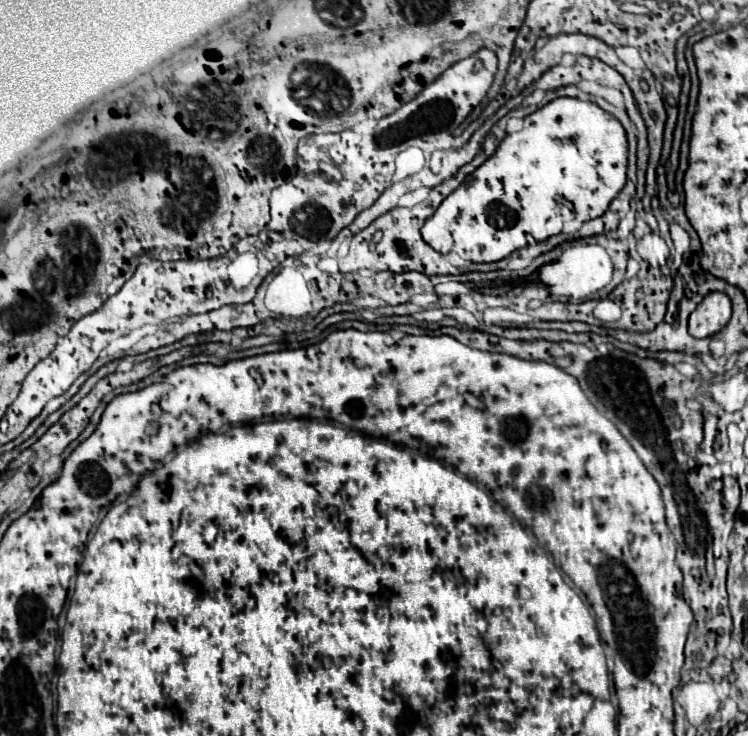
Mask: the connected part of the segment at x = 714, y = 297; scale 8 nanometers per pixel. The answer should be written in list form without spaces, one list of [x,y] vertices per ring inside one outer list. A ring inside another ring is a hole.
[[[710,292],[690,314],[690,334],[710,338],[720,332],[732,316],[732,302],[724,292]]]

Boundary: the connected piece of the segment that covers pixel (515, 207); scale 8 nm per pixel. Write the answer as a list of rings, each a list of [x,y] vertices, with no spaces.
[[[556,98],[552,102],[548,102],[546,106],[538,108],[536,112],[528,114],[524,118],[524,128],[520,132],[514,132],[514,134],[506,134],[506,138],[500,142],[500,146],[496,148],[496,152],[482,164],[478,166],[450,196],[446,196],[442,200],[442,204],[438,206],[438,210],[434,212],[434,216],[430,216],[424,226],[422,226],[422,232],[424,232],[424,242],[430,244],[436,252],[440,254],[448,254],[448,252],[456,252],[458,256],[462,256],[464,260],[468,262],[498,262],[506,256],[510,256],[512,252],[524,248],[526,244],[532,246],[532,244],[538,244],[538,242],[544,242],[548,240],[550,236],[556,236],[562,232],[562,224],[568,222],[568,220],[578,220],[578,222],[588,222],[588,220],[594,220],[598,216],[602,216],[608,208],[608,204],[618,196],[618,192],[624,188],[626,184],[626,132],[622,128],[622,124],[608,112],[604,112],[598,104],[594,102],[582,102],[578,98]]]

